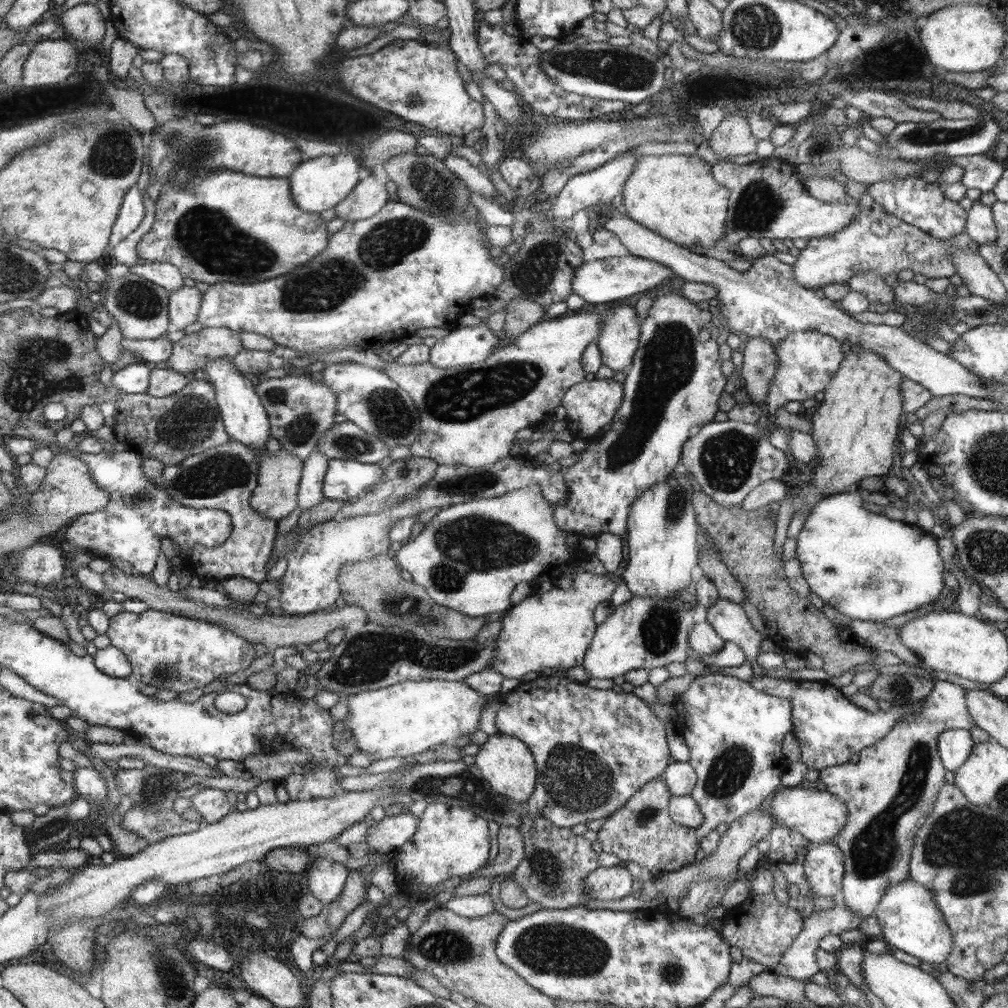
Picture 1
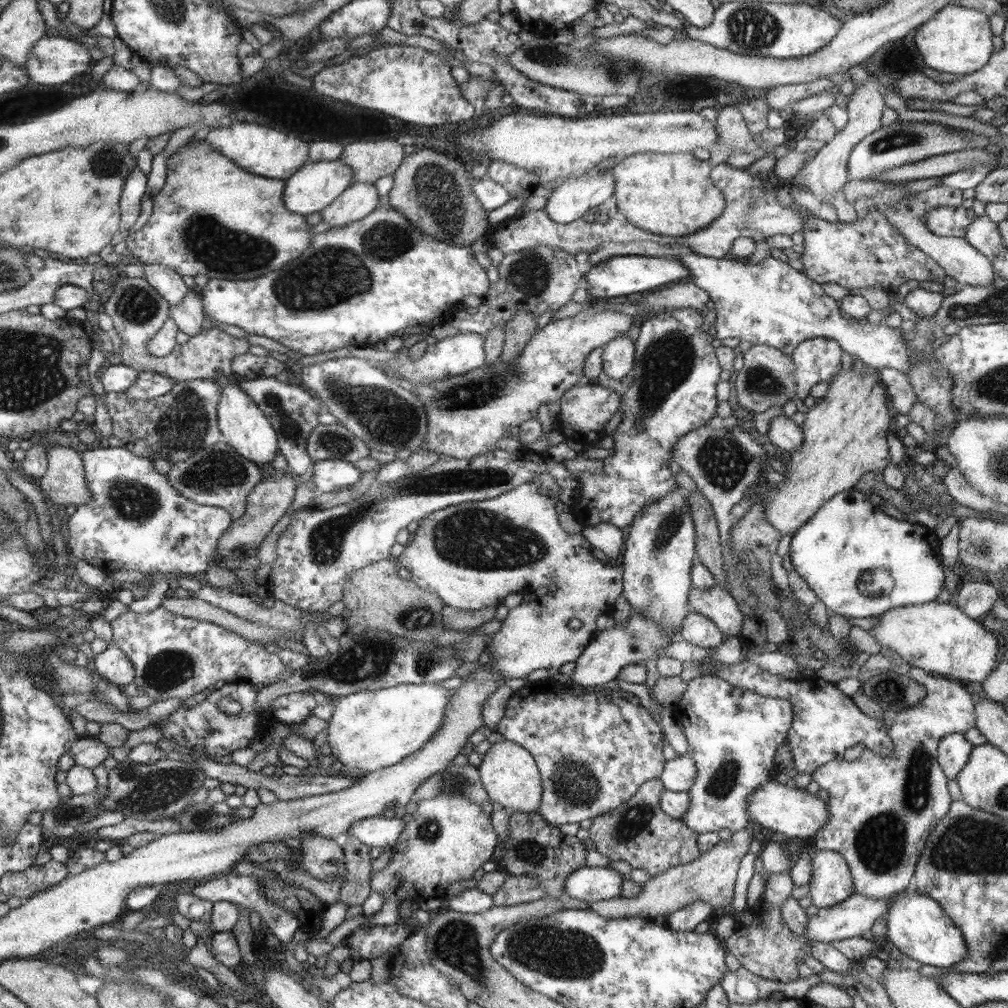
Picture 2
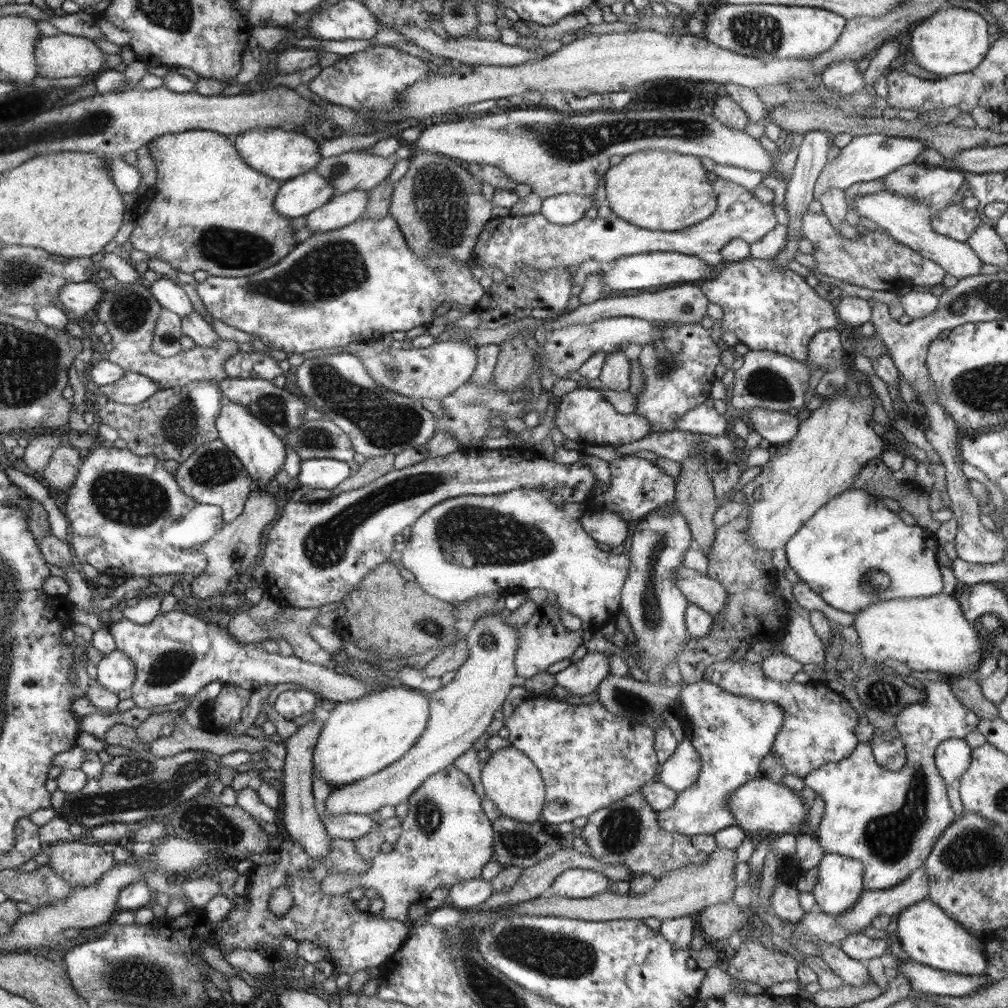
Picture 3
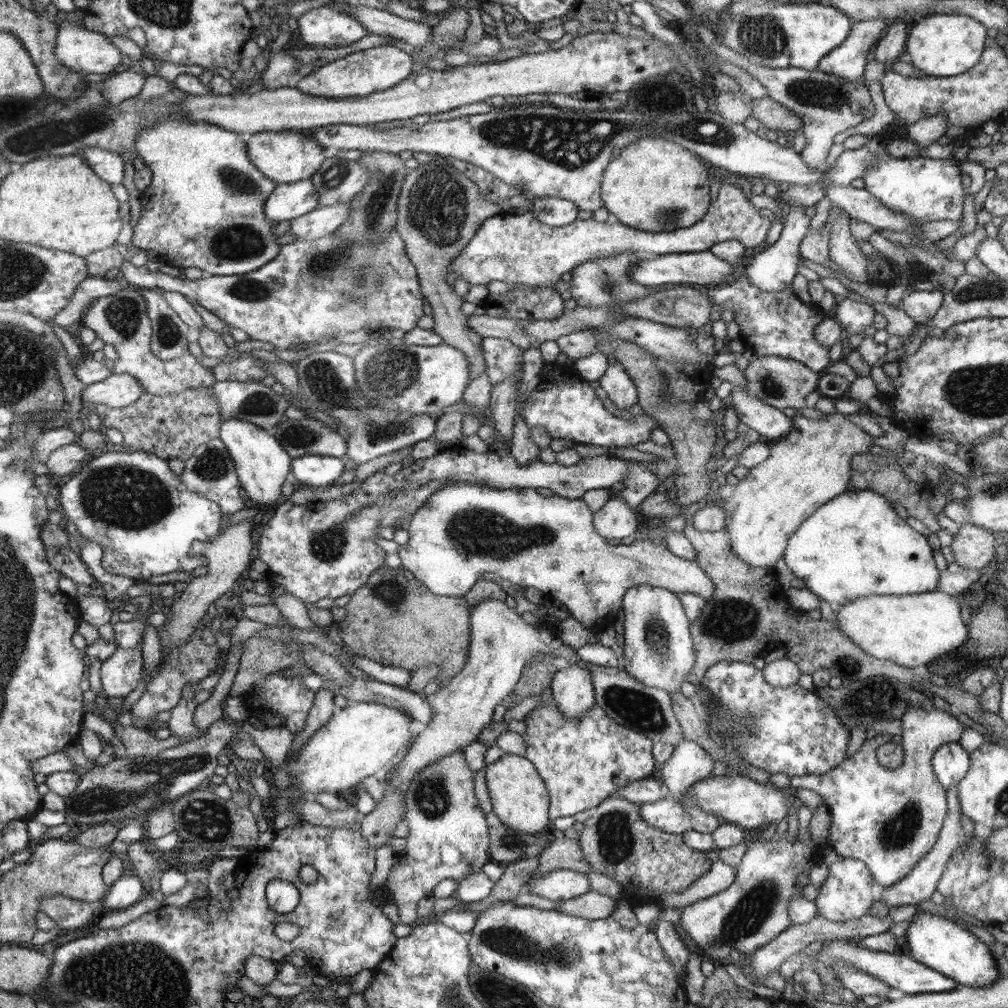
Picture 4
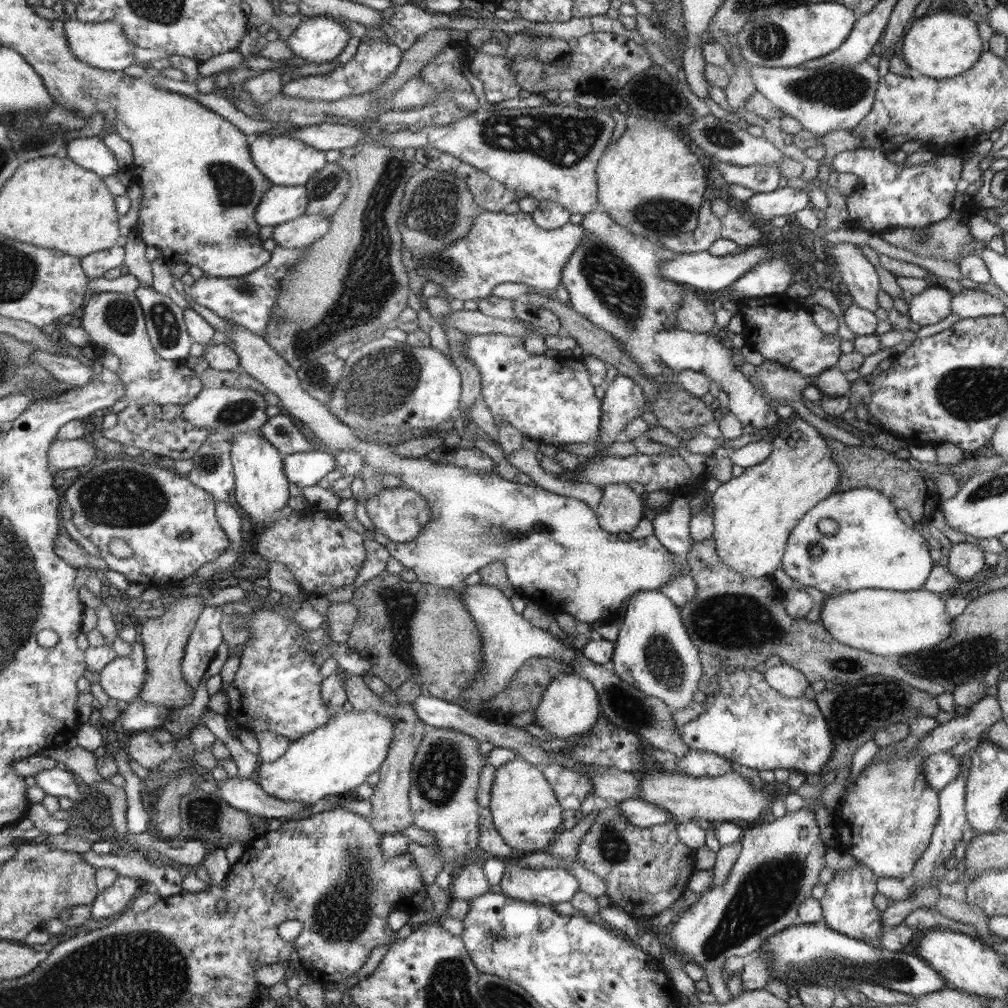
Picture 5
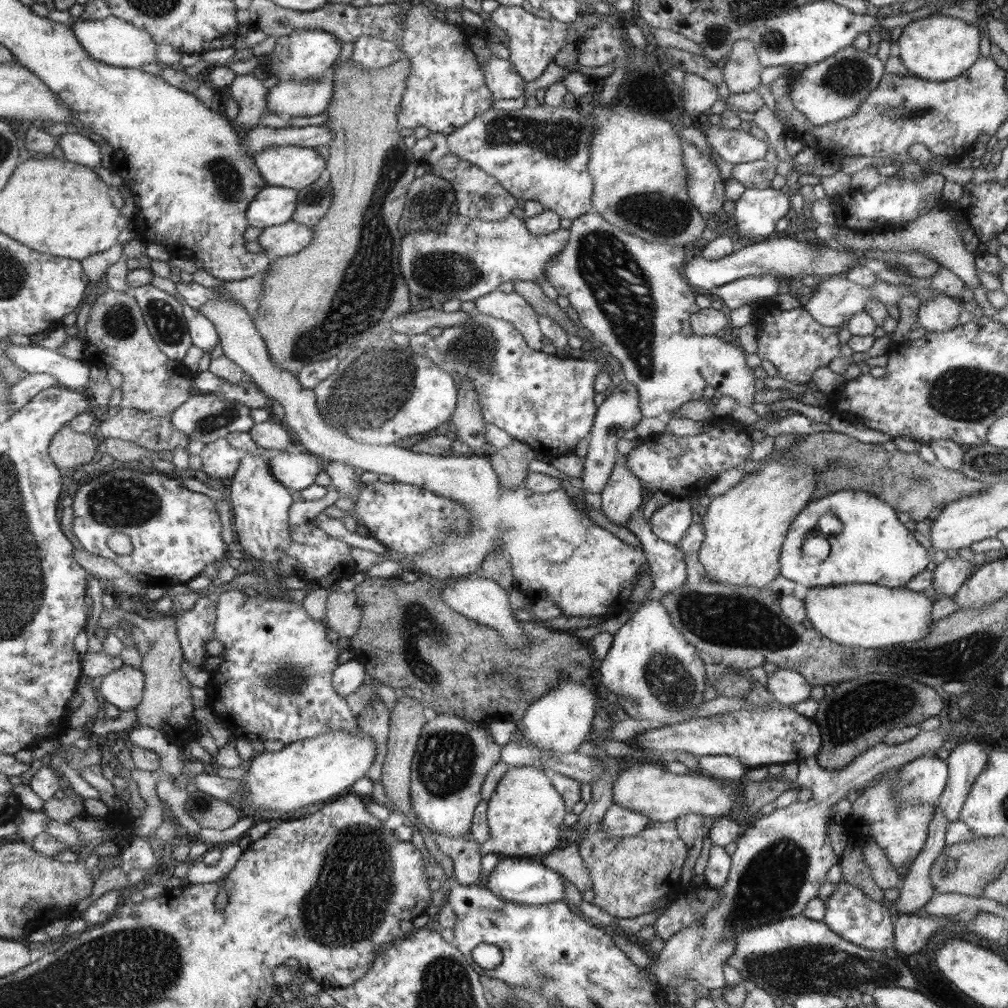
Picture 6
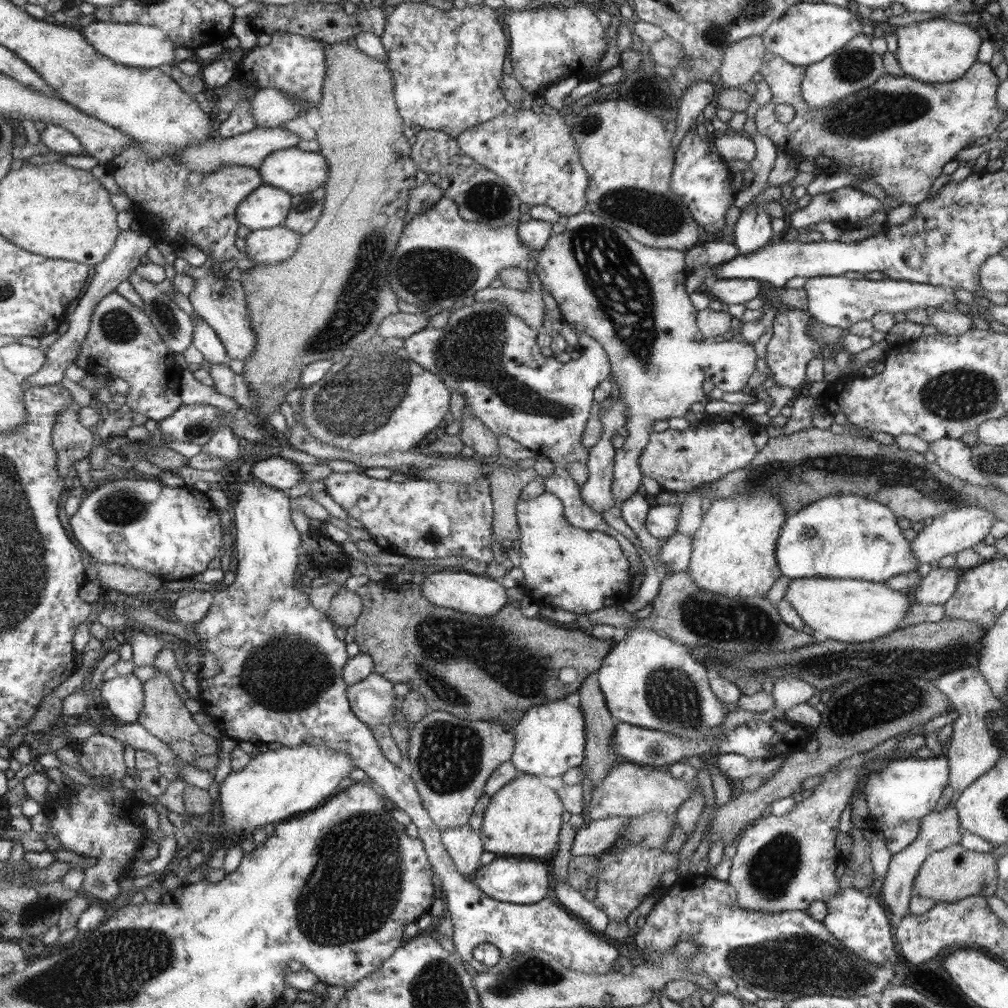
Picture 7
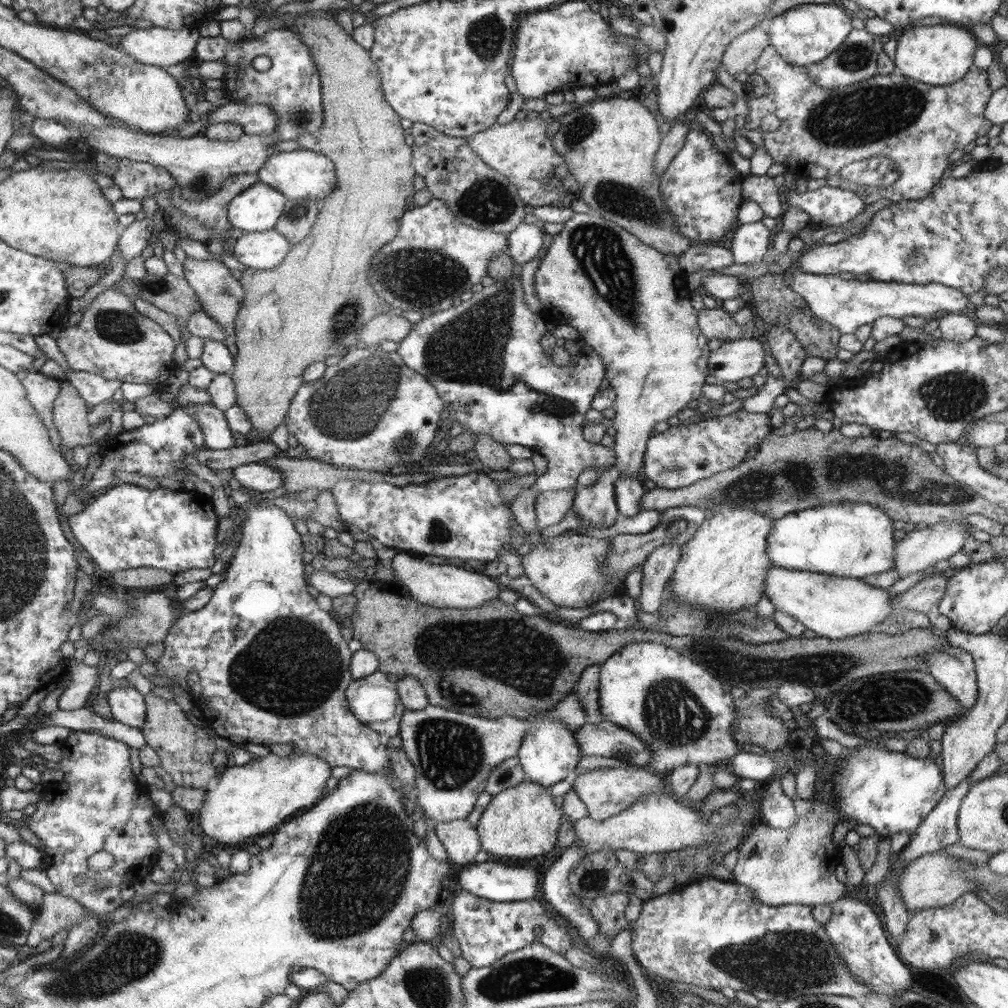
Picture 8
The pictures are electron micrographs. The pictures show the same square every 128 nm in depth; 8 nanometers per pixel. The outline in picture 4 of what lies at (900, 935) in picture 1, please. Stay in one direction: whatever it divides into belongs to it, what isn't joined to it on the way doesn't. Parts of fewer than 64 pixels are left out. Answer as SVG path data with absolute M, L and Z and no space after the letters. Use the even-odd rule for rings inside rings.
M920 909L911 919L903 944L904 951L916 961L936 969L936 972L944 973L944 976L965 987L990 985L1000 977L998 965L988 946L969 930L947 918Z

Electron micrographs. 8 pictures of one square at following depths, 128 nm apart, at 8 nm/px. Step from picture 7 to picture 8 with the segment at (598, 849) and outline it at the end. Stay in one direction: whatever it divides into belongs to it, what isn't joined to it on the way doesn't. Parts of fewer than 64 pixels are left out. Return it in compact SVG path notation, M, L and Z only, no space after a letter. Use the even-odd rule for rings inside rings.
M574 843L563 850L562 855L544 873L542 892L546 902L556 910L557 916L564 916L566 924L582 941L592 939L599 934L599 923L592 917L591 911L584 907L569 886L570 871L585 860L586 849Z

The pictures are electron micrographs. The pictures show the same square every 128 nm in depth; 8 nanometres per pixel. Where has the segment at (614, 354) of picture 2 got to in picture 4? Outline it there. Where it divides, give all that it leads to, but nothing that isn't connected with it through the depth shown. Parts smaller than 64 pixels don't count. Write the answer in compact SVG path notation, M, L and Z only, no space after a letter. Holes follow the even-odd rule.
M610 358L608 370L599 381L608 398L619 409L629 411L629 408L639 401L639 390L635 386L635 381L617 360Z

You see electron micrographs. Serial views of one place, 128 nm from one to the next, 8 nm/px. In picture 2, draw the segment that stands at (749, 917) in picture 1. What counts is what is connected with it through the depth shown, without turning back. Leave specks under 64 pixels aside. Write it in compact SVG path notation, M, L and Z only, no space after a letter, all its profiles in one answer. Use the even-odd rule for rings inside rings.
M770 905L767 914L761 914L754 907L750 908L750 912L759 917L764 926L736 923L735 932L725 941L728 951L736 956L742 967L766 980L786 983L800 978L797 959L810 954L811 946L785 924L781 906Z

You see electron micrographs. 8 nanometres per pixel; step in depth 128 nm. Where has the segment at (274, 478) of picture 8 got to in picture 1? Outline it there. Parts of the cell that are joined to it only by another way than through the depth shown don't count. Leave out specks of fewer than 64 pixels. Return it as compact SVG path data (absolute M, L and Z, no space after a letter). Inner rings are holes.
M332 459L323 481L323 494L330 500L353 503L378 485L385 476L377 464Z

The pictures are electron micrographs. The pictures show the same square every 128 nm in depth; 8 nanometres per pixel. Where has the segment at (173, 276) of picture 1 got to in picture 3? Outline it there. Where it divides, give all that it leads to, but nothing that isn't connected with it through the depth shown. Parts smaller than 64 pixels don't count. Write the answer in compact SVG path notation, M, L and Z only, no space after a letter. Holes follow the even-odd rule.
M164 276L164 278L161 277L152 283L147 283L147 285L160 304L163 305L163 308L175 312L181 317L194 311L194 305L190 298L185 290L174 281L174 278L170 279L170 276L168 278Z

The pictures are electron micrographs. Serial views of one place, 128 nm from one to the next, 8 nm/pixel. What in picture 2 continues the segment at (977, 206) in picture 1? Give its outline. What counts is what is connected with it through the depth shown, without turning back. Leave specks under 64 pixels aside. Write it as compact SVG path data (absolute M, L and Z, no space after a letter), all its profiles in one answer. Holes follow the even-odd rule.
M976 216L968 225L964 237L976 250L992 260L992 257L1002 253L1005 247L998 228L999 225L992 222L990 217Z

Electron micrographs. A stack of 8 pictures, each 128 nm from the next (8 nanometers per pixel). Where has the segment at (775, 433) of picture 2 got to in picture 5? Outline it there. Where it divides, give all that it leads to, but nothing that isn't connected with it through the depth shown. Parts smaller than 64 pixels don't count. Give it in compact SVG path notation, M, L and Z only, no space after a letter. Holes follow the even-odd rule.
M676 326L674 329L660 332L658 349L662 359L671 368L701 372L716 382L730 399L730 413L736 416L742 425L772 431L781 422L780 416L770 407L769 400L763 396L760 389L756 390L754 384L740 370L740 366L734 364L732 349L725 347L714 334L691 333Z

